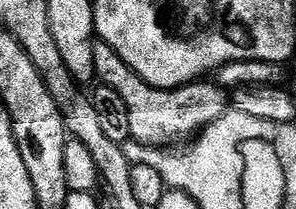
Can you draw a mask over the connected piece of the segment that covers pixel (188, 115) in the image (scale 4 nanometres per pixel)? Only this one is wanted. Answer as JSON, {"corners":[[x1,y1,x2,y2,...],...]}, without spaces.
{"corners":[[95,40,94,54,98,72,97,80,112,91,116,91,120,99,124,99,128,107,128,120,132,127,131,138,148,146,149,149,162,151,167,147,177,146,174,145,177,141,201,134,207,125,226,116,228,112,227,90,217,84,191,83,183,85,180,89,157,89,149,85,143,77,134,74,120,59,120,55,116,55,112,47,108,47,108,43]]}

